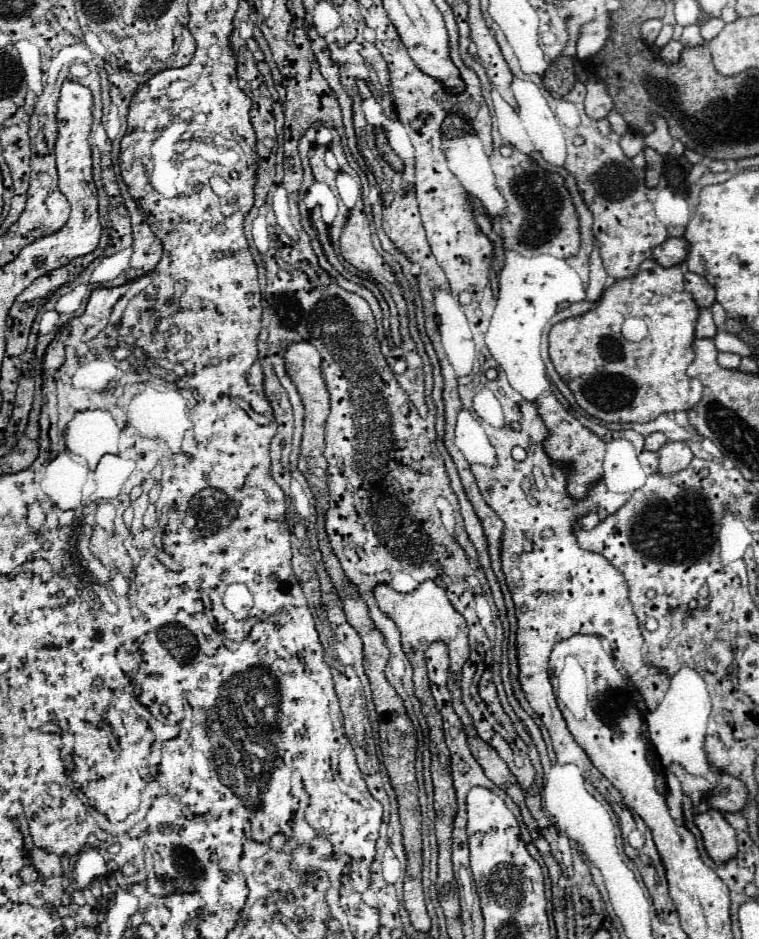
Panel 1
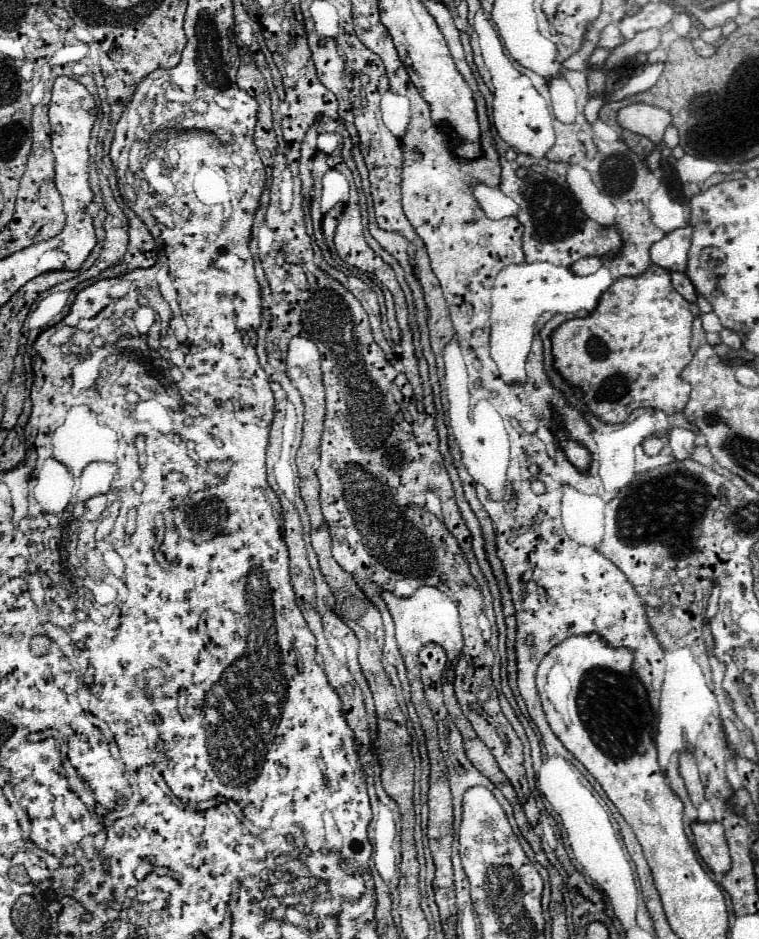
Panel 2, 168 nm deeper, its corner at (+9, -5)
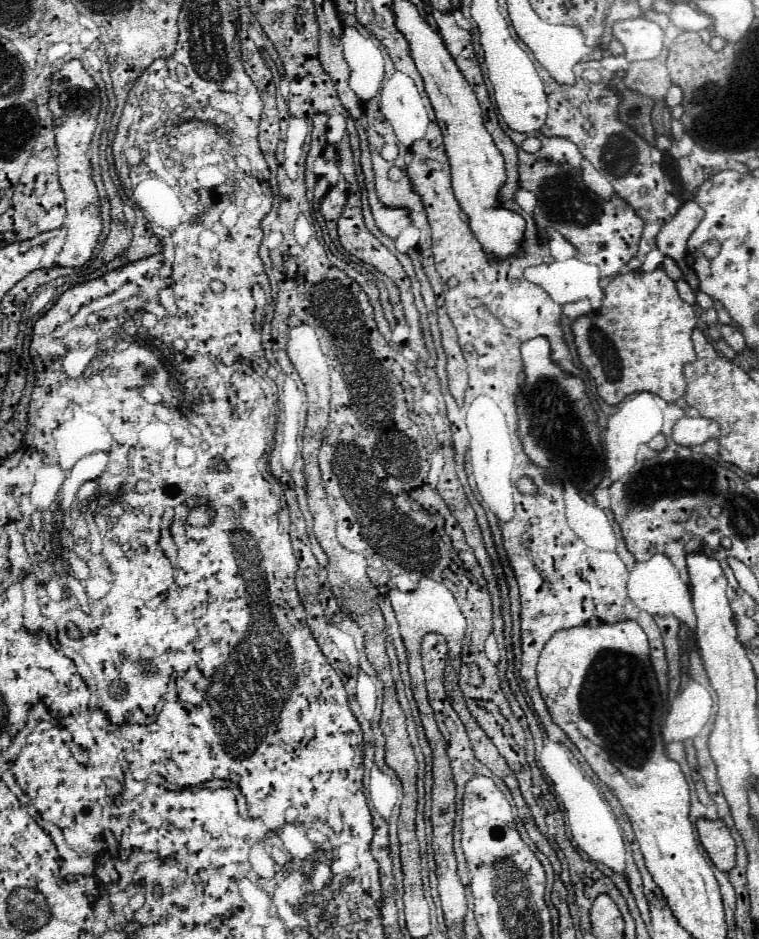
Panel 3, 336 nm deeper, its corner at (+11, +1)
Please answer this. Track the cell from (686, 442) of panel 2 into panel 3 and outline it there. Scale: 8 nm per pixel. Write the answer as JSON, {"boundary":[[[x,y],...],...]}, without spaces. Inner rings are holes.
{"boundary":[[[683,417],[673,427],[673,441],[679,445],[685,445],[685,447],[703,445],[707,439],[713,439],[717,435],[719,435],[719,423],[713,419],[707,419],[707,417]]]}

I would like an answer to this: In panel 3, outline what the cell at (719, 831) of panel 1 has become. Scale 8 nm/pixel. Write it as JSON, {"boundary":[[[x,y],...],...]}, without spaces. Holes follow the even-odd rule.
{"boundary":[[[699,819],[695,825],[699,831],[699,841],[707,849],[715,867],[719,871],[731,871],[735,867],[735,849],[737,847],[735,847],[735,841],[733,841],[727,825],[721,819],[717,819],[717,821]]]}

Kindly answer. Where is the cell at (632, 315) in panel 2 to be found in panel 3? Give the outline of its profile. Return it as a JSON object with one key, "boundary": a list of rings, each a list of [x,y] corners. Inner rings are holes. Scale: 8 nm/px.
{"boundary":[[[663,269],[653,273],[629,271],[617,275],[607,287],[597,313],[573,323],[579,359],[593,375],[599,395],[617,405],[625,395],[649,391],[665,401],[685,395],[683,365],[695,361],[691,333],[697,327],[695,307],[681,301],[675,281]]]}

